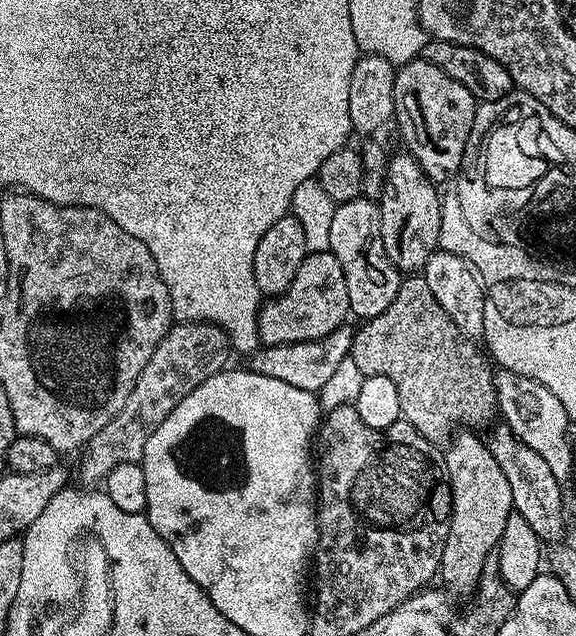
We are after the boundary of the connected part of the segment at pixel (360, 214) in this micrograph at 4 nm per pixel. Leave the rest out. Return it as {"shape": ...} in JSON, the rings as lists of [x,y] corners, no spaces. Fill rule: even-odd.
{"shape":[[[364,197],[348,203],[340,203],[333,213],[333,225],[329,232],[331,252],[341,261],[341,273],[345,273],[345,289],[349,289],[351,315],[366,321],[385,313],[397,297],[401,282],[399,268],[389,261],[385,245],[381,241],[381,213],[378,202]]]}

